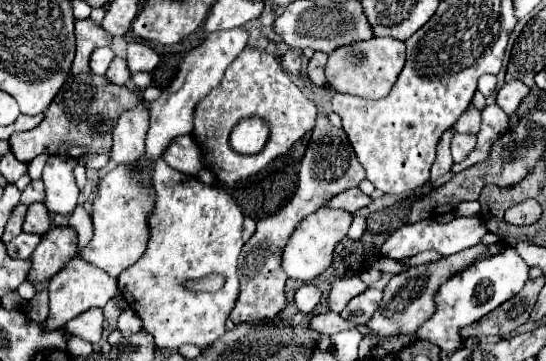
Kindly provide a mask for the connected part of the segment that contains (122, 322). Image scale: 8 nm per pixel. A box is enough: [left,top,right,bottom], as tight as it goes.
[118,307,142,337]

